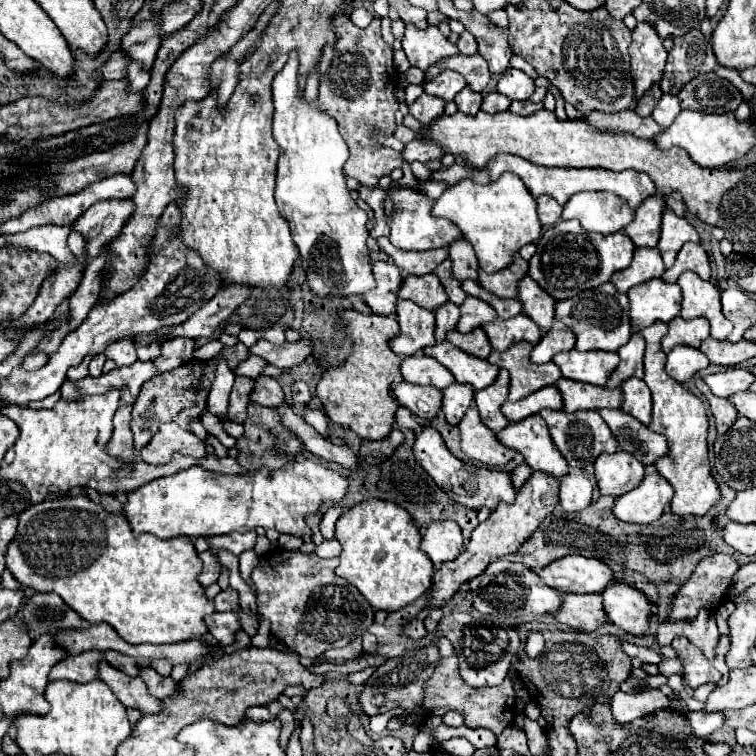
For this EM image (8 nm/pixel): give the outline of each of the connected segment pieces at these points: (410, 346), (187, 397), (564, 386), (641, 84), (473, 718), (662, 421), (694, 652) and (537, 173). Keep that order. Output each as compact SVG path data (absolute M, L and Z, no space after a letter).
M397 300L397 322L399 334L389 340L389 346L399 356L415 354L425 346L433 346L435 338L435 314L411 300Z
M213 358L213 362L209 362L209 364L191 360L185 366L179 366L177 370L169 370L165 374L153 376L151 380L147 380L143 384L143 388L135 400L135 406L133 406L133 422L131 422L137 454L139 454L141 446L145 446L145 442L149 442L149 438L159 430L159 424L177 422L181 428L187 428L187 424L191 420L197 420L203 414L203 410L207 406L209 388L215 378L215 364L217 364L217 358Z
M561 378L557 388L563 396L563 410L601 410L601 408L619 408L621 406L621 390L619 388L601 388L577 380Z
M639 22L633 30L633 42L629 46L629 54L631 54L631 76L633 76L633 86L635 86L633 102L637 102L655 82L661 80L663 68L667 62L667 50L663 48L663 40L657 36L655 28L651 24Z
M441 658L435 672L423 686L423 706L431 716L443 716L449 710L457 710L467 718L469 728L489 728L493 734L501 734L515 720L515 690L511 678L491 688L471 688L463 682L457 666L457 658Z
M655 322L653 326L641 332L641 336L647 342L643 380L649 386L653 396L653 414L651 414L649 430L663 434L669 444L669 452L661 456L655 462L655 466L659 474L665 476L675 490L675 496L671 500L671 512L677 516L685 516L685 514L703 516L719 500L719 488L711 476L711 466L707 456L707 426L709 426L707 412L703 408L703 402L695 394L683 388L683 384L677 384L665 372L665 352L661 350L661 338L665 336L665 330L667 330L667 324Z
M685 636L675 638L671 646L683 660L683 676L691 688L697 688L705 682L717 682L721 678L721 672L717 672L713 664L705 658L705 654Z
M499 154L493 162L489 162L487 170L491 172L491 180L497 180L503 172L513 172L513 174L517 174L523 180L523 184L527 186L527 190L533 196L549 194L549 196L553 196L561 204L565 204L577 192L601 190L601 192L613 192L615 196L619 196L621 200L625 200L631 208L637 208L645 198L649 198L649 196L655 194L653 180L647 174L635 172L635 170L609 172L605 168L545 168L545 166L531 164L531 162L523 160L521 156L511 156L511 154Z

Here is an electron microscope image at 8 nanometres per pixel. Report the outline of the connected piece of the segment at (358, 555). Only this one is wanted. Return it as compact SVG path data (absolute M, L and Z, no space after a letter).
M365 500L353 506L337 520L335 538L343 548L335 574L353 584L375 610L401 610L433 586L433 562L419 548L421 534L409 514L393 502Z

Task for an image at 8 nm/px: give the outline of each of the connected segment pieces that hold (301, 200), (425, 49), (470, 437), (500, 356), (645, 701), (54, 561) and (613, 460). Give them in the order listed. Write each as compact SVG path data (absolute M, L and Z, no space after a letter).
M297 50L289 52L289 60L273 80L273 138L281 148L277 162L275 200L281 216L291 226L307 270L307 284L317 296L349 296L365 294L373 288L371 260L367 240L367 212L351 198L345 184L343 164L347 146L337 130L337 122L317 102L307 102L299 88Z
M407 24L403 36L403 50L411 62L421 70L427 70L431 64L439 62L443 56L459 54L457 46L451 44L437 26L427 26L425 30Z
M469 406L463 420L459 422L461 430L461 450L477 462L487 466L503 466L513 460L515 452L505 448L495 434L481 422L479 412L475 406Z
M517 342L505 352L493 350L489 356L491 364L497 364L499 368L509 370L511 386L509 386L509 400L517 402L525 398L527 394L551 386L561 378L561 370L549 362L549 364L531 364L529 354L533 350L533 344L529 342Z
M641 688L633 694L625 694L619 690L611 698L611 712L619 724L633 722L635 718L641 718L645 714L651 714L659 708L669 708L669 706L671 706L669 698L655 688Z
M83 494L47 498L21 512L17 534L5 550L5 560L15 580L25 588L59 594L83 620L111 624L129 644L171 644L201 636L207 632L205 614L215 612L213 602L205 598L203 586L197 582L201 560L189 538L175 536L161 540L153 534L135 536L127 518L103 510Z
M617 450L615 454L601 454L595 460L595 478L601 494L621 496L639 486L645 476L645 466L633 458L633 454L625 454Z

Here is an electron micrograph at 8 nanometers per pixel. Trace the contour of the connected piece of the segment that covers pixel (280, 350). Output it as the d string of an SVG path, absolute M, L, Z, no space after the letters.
M257 340L257 344L251 346L249 352L261 356L271 366L293 368L293 366L301 364L311 354L311 346L309 346L307 340L299 340L299 342L293 342L293 344L285 342L281 346L271 344L269 340Z

